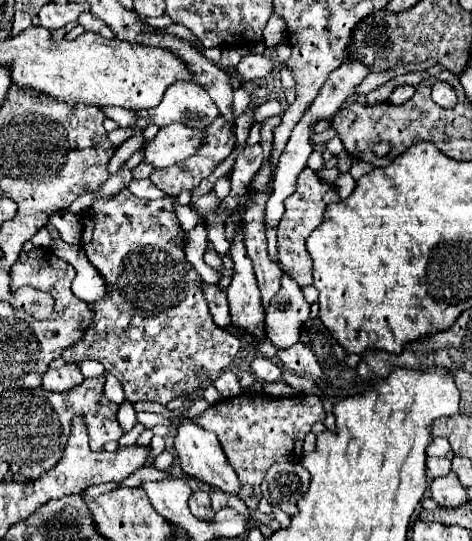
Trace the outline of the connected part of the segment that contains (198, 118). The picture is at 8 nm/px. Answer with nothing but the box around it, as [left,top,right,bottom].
[101,82,219,176]

